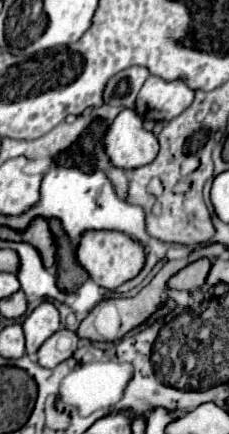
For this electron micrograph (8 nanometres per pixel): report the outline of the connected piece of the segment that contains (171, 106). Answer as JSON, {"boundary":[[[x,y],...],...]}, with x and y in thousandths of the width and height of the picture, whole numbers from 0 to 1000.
{"boundary":[[[651,173],[616,200],[590,237],[590,256],[659,279],[747,279],[790,265],[843,237],[843,205],[799,187],[721,187],[686,173]]]}

